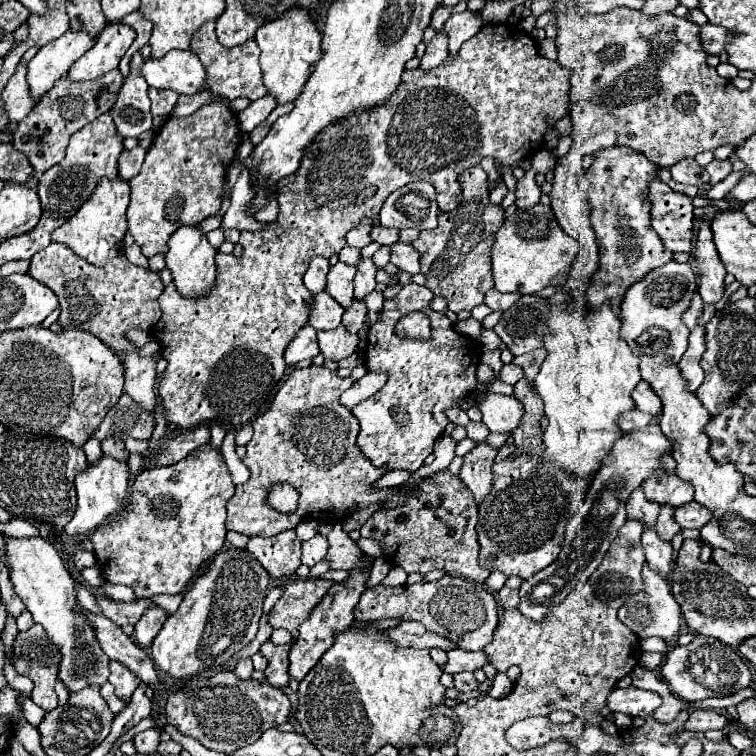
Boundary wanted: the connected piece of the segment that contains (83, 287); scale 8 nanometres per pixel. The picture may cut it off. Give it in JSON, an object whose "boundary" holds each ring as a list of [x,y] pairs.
{"boundary":[[[51,242],[45,250],[37,252],[31,258],[27,274],[55,292],[61,308],[59,324],[65,330],[91,332],[117,354],[135,352],[135,344],[125,336],[129,330],[149,330],[159,322],[161,308],[157,304],[157,298],[163,292],[159,274],[133,266],[123,254],[111,258],[109,264],[99,270],[83,258],[77,258],[67,246]]]}

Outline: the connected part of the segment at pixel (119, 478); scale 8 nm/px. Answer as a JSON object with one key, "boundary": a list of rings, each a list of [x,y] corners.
{"boundary":[[[103,456],[99,464],[89,466],[87,472],[81,472],[75,478],[77,510],[75,510],[75,516],[71,518],[71,522],[63,528],[65,534],[75,536],[75,538],[83,538],[83,536],[89,536],[93,530],[97,530],[99,526],[103,526],[111,516],[115,516],[123,508],[127,484],[129,484],[127,464],[119,462],[115,458],[109,458],[109,456]]]}

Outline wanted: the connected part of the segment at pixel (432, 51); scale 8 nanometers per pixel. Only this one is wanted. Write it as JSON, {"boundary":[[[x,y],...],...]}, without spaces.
{"boundary":[[[437,32],[435,38],[427,44],[427,52],[425,52],[425,56],[421,58],[419,68],[421,68],[423,72],[429,72],[429,70],[437,68],[439,64],[443,64],[447,56],[449,56],[449,52],[447,52],[447,38],[443,36],[443,32]]]}

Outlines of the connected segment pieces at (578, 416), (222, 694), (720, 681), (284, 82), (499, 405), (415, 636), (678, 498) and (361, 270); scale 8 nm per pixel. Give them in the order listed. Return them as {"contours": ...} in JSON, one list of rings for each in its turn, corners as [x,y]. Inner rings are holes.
{"contours":[[[[565,304],[551,306],[547,326],[551,334],[545,334],[543,342],[549,352],[545,362],[541,364],[539,376],[535,378],[535,388],[541,400],[545,402],[545,416],[549,418],[549,426],[545,430],[545,454],[543,462],[553,462],[561,470],[577,476],[591,478],[603,466],[603,460],[611,454],[615,440],[623,438],[623,430],[617,420],[623,412],[635,410],[635,402],[631,398],[635,386],[641,382],[641,372],[637,368],[637,358],[631,348],[621,340],[621,320],[611,312],[609,304],[603,304],[601,310],[595,312],[579,312],[567,310]]],[[[221,672],[221,674],[217,674],[217,676],[209,678],[209,680],[193,678],[189,686],[173,692],[169,696],[169,700],[167,700],[167,706],[165,706],[165,720],[167,720],[167,724],[171,724],[179,732],[183,732],[185,736],[191,736],[191,738],[199,740],[205,748],[231,754],[231,752],[235,752],[235,750],[259,740],[265,730],[287,722],[289,712],[291,712],[291,702],[281,690],[277,690],[277,688],[265,684],[265,682],[241,680],[233,672]]],[[[695,632],[695,640],[687,646],[675,646],[661,666],[661,680],[669,684],[671,692],[687,702],[699,702],[705,698],[719,698],[735,694],[753,684],[753,670],[737,648],[721,644],[713,636],[703,636]]],[[[299,8],[289,10],[289,12],[285,12],[285,16],[273,20],[269,24],[263,24],[257,30],[255,42],[261,48],[259,64],[263,70],[263,84],[269,92],[269,96],[273,96],[277,100],[277,104],[295,102],[301,96],[307,78],[311,76],[309,68],[321,56],[321,34],[313,22],[313,18],[305,10],[299,10]]],[[[487,394],[483,400],[477,402],[477,408],[483,412],[483,424],[491,432],[513,436],[515,428],[521,424],[523,418],[523,404],[515,396],[501,396],[501,394]]],[[[401,622],[395,628],[387,628],[385,632],[387,632],[385,636],[399,648],[409,648],[409,646],[413,646],[413,648],[433,648],[433,646],[437,646],[437,648],[443,648],[443,650],[455,648],[453,644],[449,644],[449,640],[443,640],[441,636],[425,630],[425,626],[419,624],[419,622]]],[[[659,472],[659,476],[651,476],[651,480],[645,480],[641,488],[645,492],[645,498],[657,502],[659,506],[679,508],[693,500],[691,484],[679,480],[679,476],[667,476],[665,472]]],[[[361,258],[359,266],[357,266],[357,274],[355,274],[355,298],[359,302],[365,300],[365,296],[369,292],[373,292],[375,272],[377,272],[377,266],[373,264],[373,260],[371,258]]]]}

